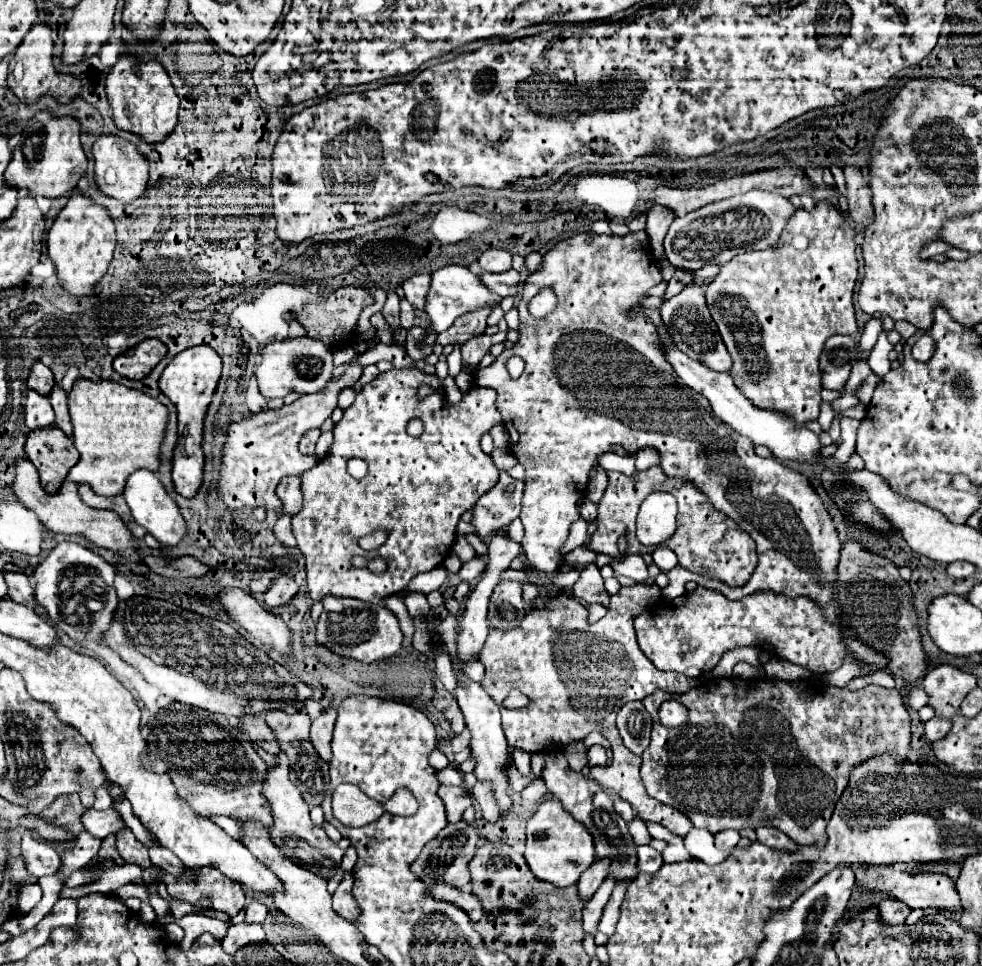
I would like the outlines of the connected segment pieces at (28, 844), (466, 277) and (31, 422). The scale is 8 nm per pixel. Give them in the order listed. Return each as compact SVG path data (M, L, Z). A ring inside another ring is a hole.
M23 830L21 840L21 856L25 858L27 870L41 878L57 872L59 868L59 848L55 844L47 844L47 840L35 840L30 830Z
M451 264L451 266L443 266L439 270L435 270L431 274L431 286L429 286L429 292L427 292L427 300L425 300L425 312L429 314L431 318L431 328L425 330L425 334L429 332L443 332L447 330L455 318L459 318L461 314L465 312L471 312L471 310L477 310L481 306L497 306L501 302L501 296L489 292L481 282L479 278L469 272L465 266L457 266L457 264Z
M27 392L25 398L25 424L29 430L35 428L45 428L55 422L53 408L47 396L39 396L37 392Z

